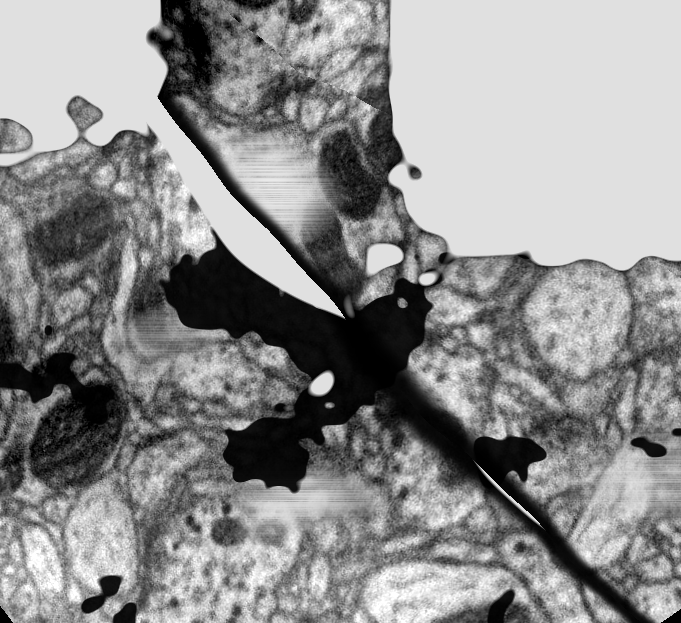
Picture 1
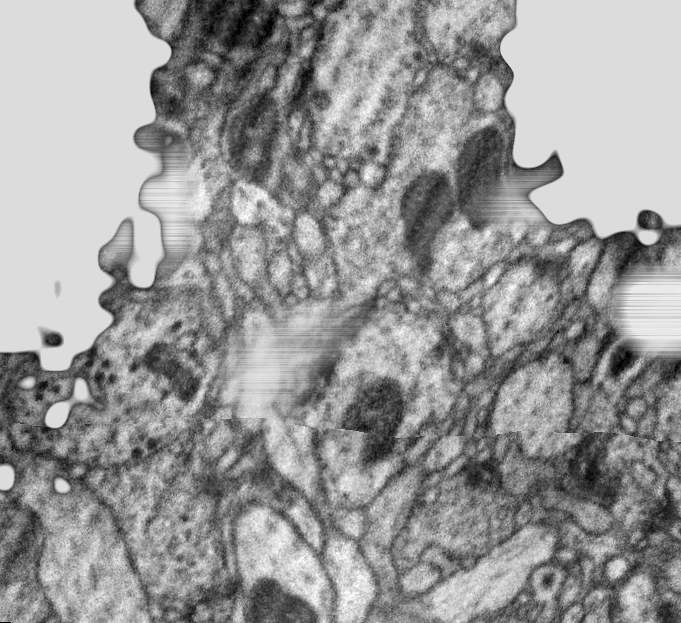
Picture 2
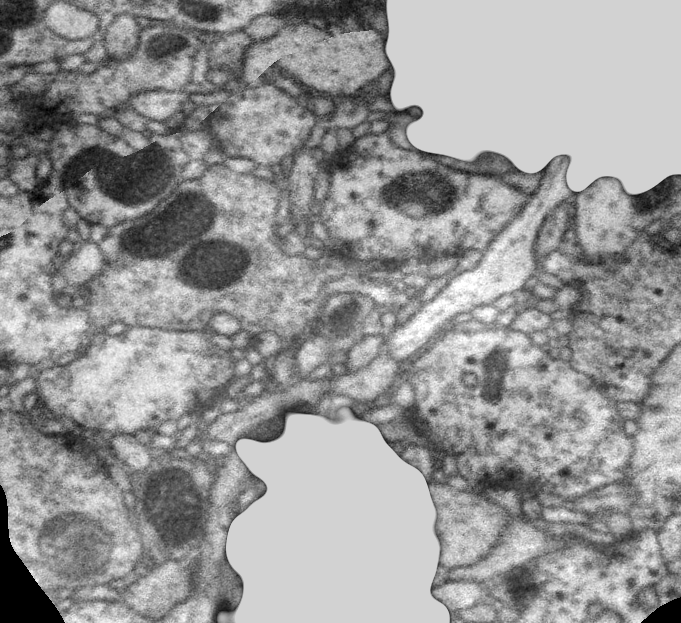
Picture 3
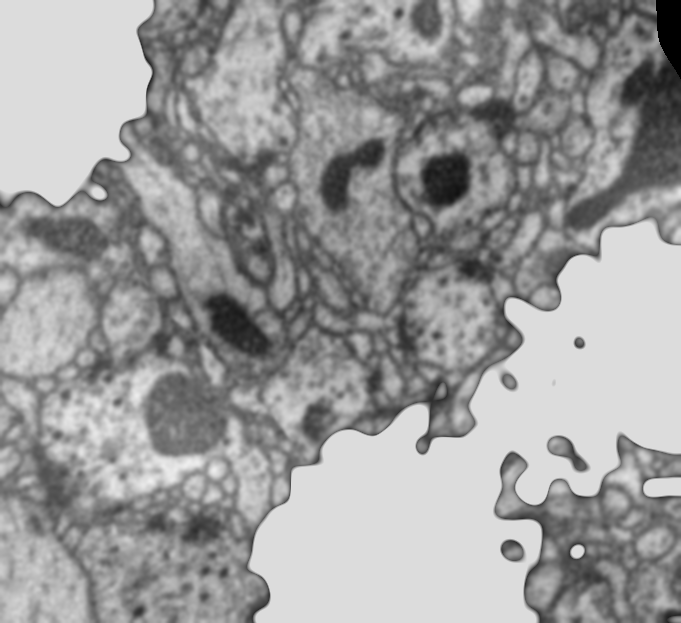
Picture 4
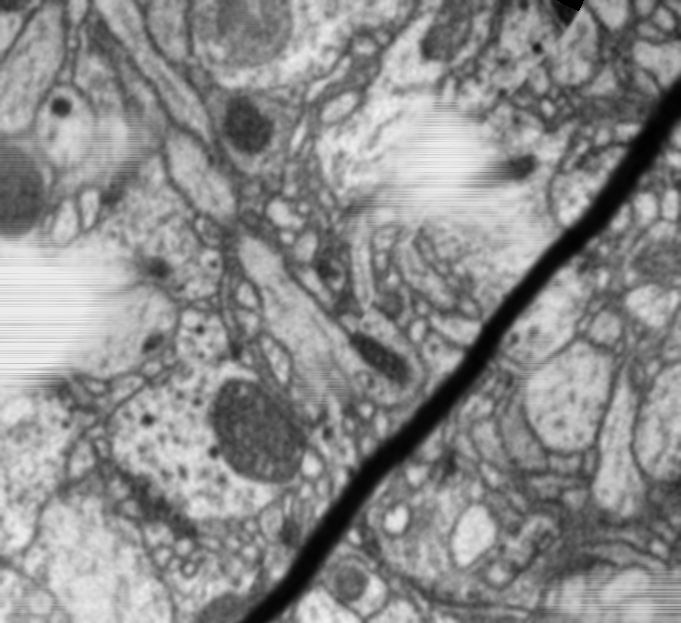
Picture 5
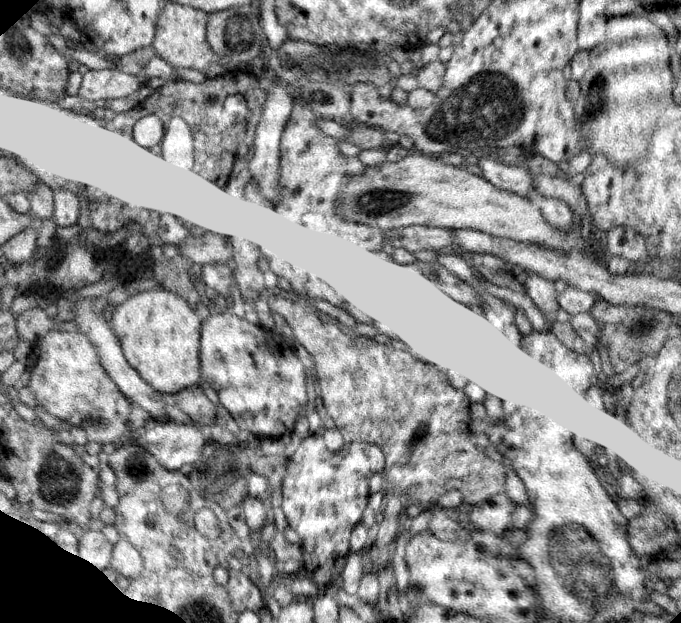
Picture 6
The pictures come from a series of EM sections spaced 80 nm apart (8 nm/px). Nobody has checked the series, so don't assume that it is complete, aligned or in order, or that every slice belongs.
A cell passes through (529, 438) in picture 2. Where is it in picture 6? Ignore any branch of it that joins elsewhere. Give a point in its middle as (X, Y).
(157, 331)

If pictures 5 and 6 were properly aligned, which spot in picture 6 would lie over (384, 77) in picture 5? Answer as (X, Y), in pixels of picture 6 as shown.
(584, 474)

